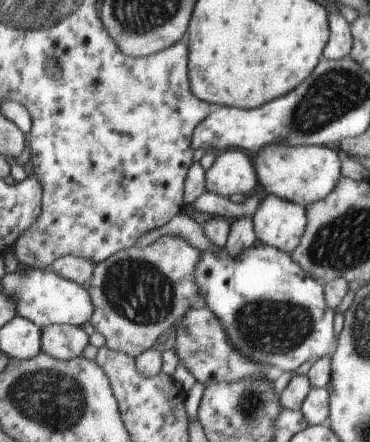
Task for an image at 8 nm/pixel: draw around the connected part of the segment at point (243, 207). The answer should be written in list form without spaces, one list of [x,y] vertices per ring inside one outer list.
[[[204,191],[192,204],[184,206],[183,212],[191,217],[196,212],[204,212],[210,216],[224,218],[239,218],[243,216],[253,217],[260,208],[260,202],[266,193],[258,191],[244,202],[232,202],[229,197],[223,197],[216,193]]]

